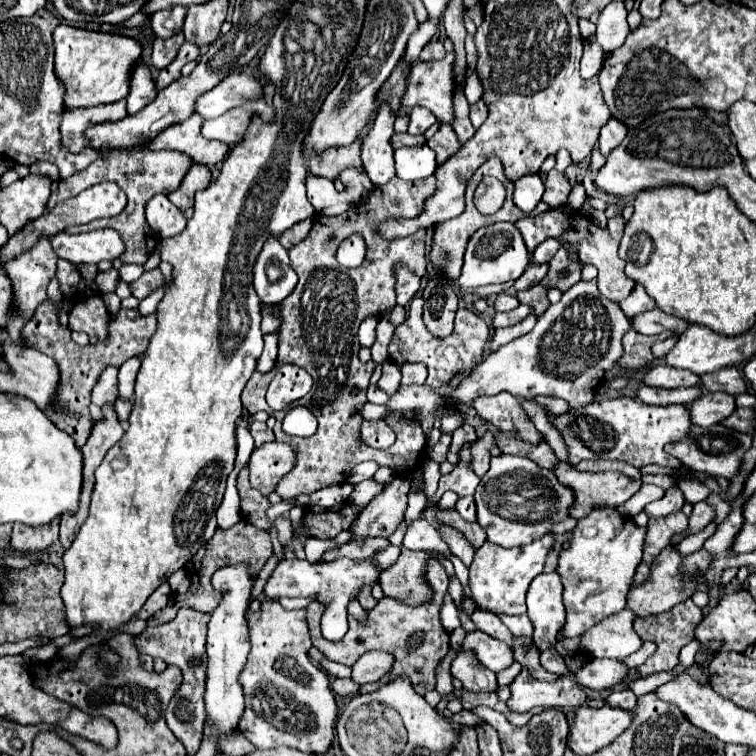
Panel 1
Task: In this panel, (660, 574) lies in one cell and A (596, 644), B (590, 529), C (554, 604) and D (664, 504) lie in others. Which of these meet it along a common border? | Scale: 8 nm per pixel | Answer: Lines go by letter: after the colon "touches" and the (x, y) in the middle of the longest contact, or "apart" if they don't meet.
A: touches (633, 611)
B: touches (627, 596)
C: apart
D: apart

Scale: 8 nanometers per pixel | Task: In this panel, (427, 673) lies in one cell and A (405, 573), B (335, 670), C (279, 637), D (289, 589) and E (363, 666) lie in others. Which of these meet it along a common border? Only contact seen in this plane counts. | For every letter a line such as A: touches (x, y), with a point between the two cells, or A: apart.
A: touches (412, 603)
B: touches (338, 662)
C: touches (307, 627)
D: touches (320, 626)
E: touches (378, 649)

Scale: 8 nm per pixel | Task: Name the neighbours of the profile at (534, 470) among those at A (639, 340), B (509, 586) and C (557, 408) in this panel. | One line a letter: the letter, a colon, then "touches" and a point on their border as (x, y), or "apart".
A: apart
B: touches (517, 546)
C: apart

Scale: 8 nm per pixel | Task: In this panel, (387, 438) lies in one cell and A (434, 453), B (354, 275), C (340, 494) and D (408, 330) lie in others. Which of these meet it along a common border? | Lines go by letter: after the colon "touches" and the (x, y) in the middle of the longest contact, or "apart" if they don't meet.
A: apart
B: touches (373, 447)
C: apart
D: apart

